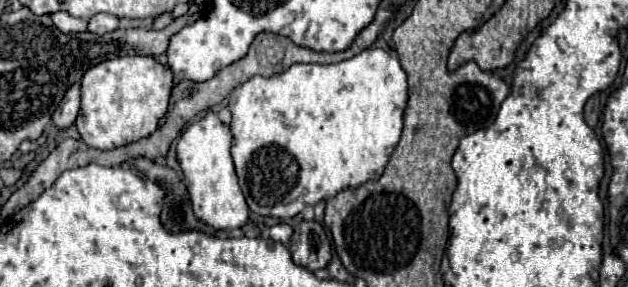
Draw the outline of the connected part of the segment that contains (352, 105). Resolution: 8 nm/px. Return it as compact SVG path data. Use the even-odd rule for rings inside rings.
M376 47L364 49L340 63L300 63L284 73L272 77L254 75L238 85L228 97L228 107L232 111L230 127L234 133L232 157L250 211L276 219L290 219L306 205L316 205L342 189L378 179L400 141L406 101L406 73L398 57Z

